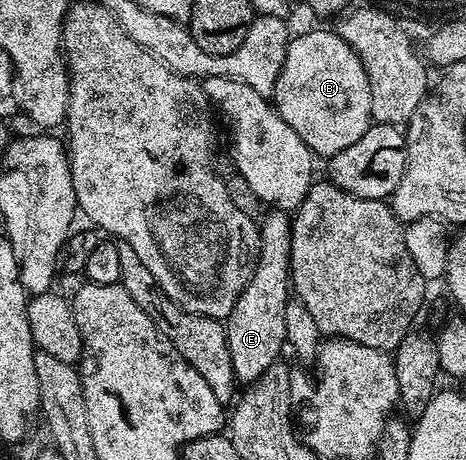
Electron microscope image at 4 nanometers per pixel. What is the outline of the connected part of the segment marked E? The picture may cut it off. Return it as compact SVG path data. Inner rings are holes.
M278 210L268 213L264 220L258 221L259 253L255 269L225 321L233 374L243 386L261 378L261 374L280 359L279 351L284 351L287 343L285 308L291 282L291 216Z

